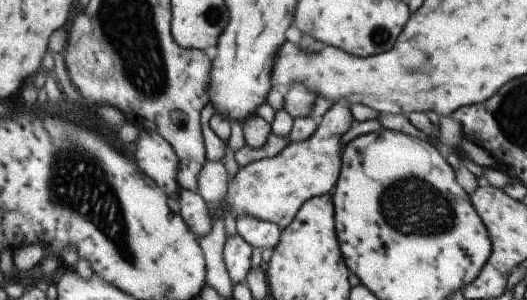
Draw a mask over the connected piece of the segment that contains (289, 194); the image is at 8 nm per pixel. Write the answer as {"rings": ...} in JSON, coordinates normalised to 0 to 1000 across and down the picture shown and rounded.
{"rings":[[[641,343],[630,347],[609,400],[602,403],[602,427],[586,460],[571,473],[548,473],[524,520],[452,557],[446,587],[433,597],[416,713],[425,723],[438,700],[446,730],[469,713],[488,733],[518,740],[531,763],[541,760],[583,663],[622,647],[636,620],[653,490],[645,480],[645,460],[662,433],[668,407],[662,360]]]}

